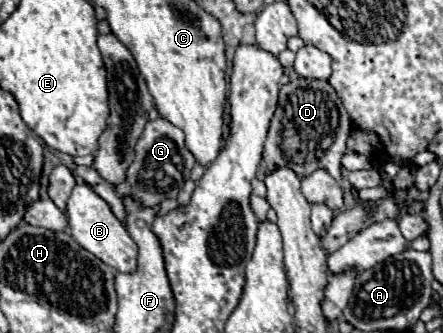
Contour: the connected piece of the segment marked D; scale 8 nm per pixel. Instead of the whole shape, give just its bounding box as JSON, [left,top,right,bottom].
[262,78,350,182]

